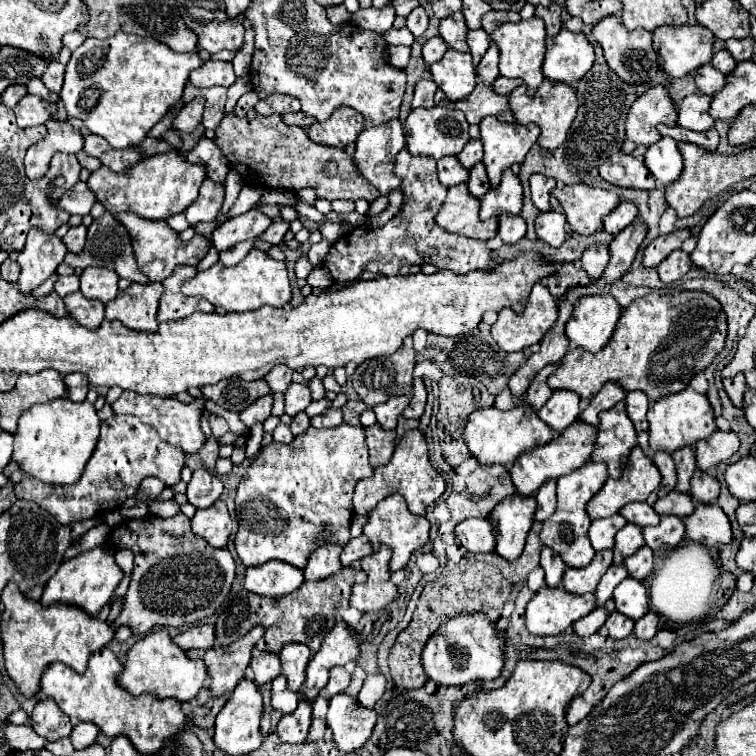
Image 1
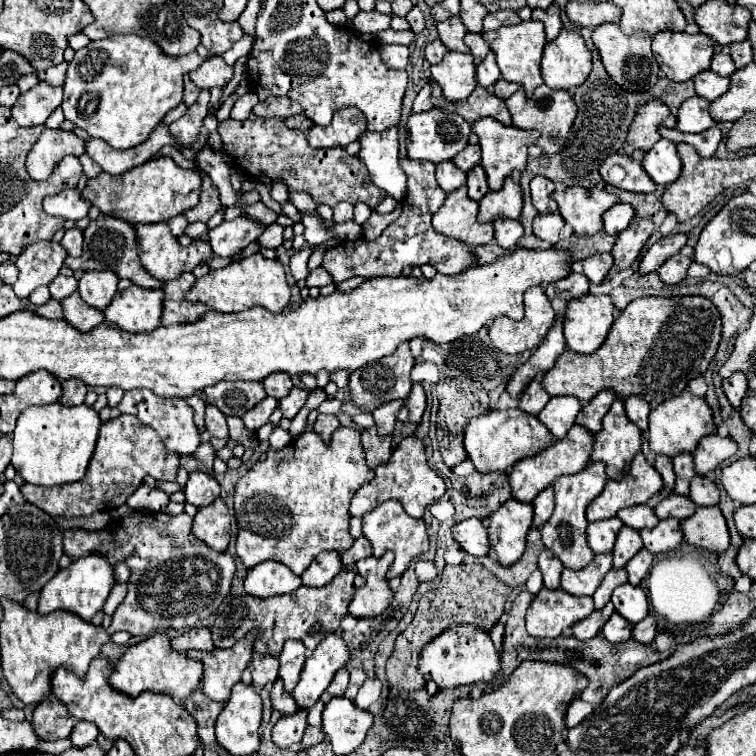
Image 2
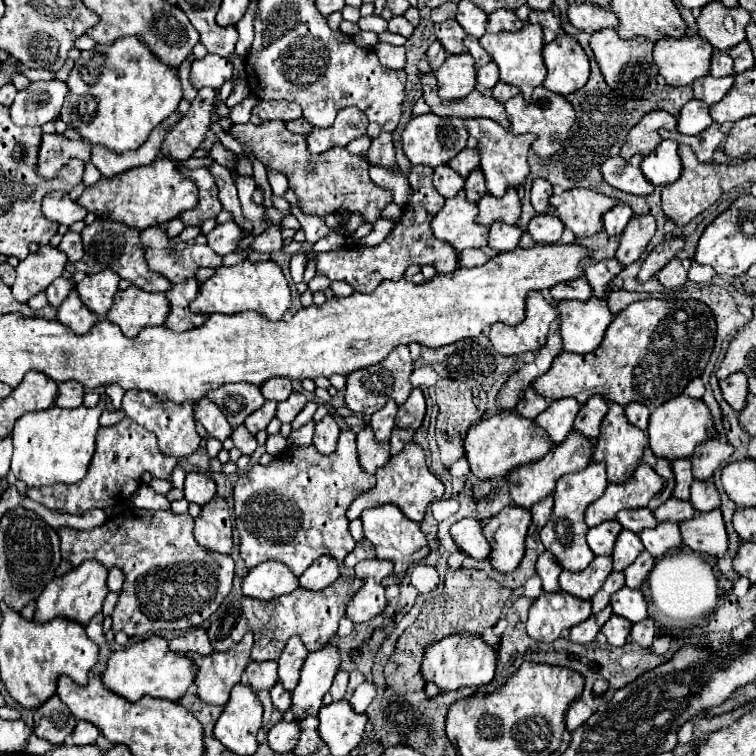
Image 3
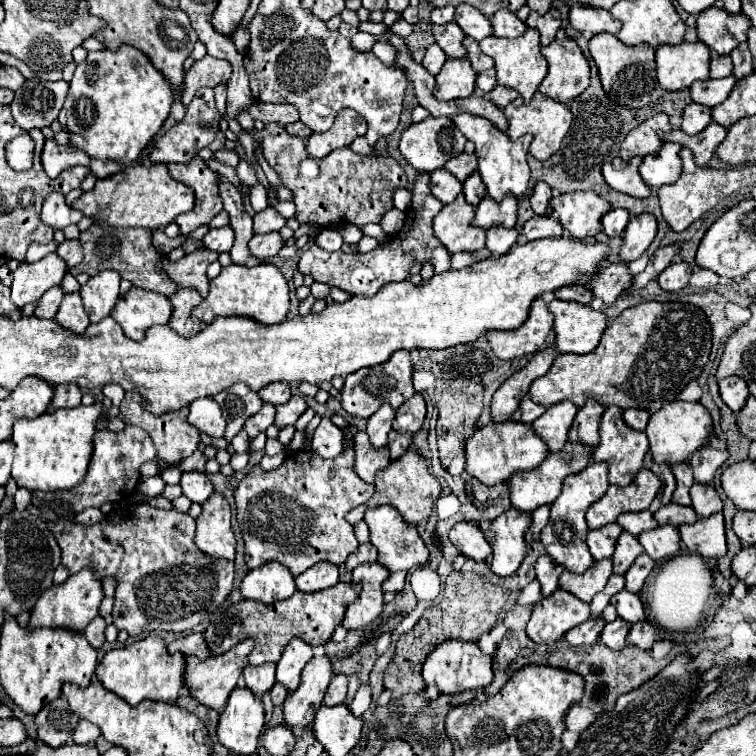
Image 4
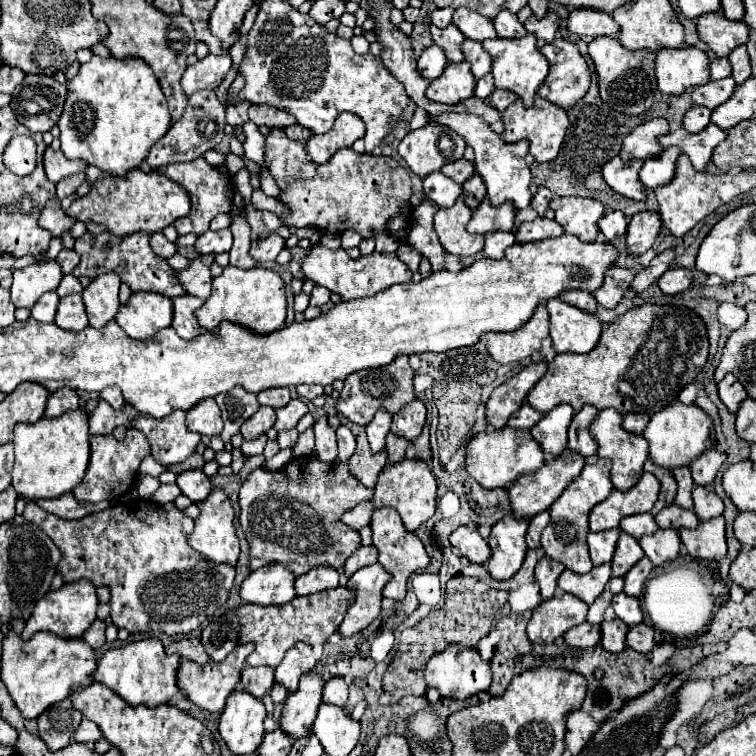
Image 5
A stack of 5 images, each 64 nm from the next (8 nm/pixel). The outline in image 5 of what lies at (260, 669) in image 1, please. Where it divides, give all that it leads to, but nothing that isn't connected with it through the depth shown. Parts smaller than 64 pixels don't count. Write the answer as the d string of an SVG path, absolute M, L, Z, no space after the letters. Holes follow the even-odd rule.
M246 666L242 670L242 686L256 698L268 694L272 684L274 684L274 668L270 666L256 666L256 668Z

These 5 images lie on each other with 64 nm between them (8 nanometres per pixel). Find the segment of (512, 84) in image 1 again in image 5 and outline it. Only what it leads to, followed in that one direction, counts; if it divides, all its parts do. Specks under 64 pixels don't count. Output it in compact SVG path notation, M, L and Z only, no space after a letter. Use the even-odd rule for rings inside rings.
M494 90L494 92L488 96L488 102L490 102L496 110L504 112L516 98L518 98L518 96L516 96L514 92L508 92L508 90Z

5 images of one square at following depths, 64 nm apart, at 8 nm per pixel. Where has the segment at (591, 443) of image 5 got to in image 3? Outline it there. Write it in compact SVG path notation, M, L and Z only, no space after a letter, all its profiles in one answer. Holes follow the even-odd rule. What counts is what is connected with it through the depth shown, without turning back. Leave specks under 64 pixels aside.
M592 396L578 412L574 420L574 430L582 432L590 440L600 434L600 422L608 412L608 400L604 396Z

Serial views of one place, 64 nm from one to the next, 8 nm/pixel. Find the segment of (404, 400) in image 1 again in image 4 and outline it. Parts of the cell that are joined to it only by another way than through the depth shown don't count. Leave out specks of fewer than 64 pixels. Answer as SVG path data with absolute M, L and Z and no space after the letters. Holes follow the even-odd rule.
M384 404L378 408L378 412L374 412L370 418L368 418L368 436L370 436L370 442L376 446L376 448L382 448L388 444L388 434L392 430L392 420L394 420L394 408L390 408L390 404Z

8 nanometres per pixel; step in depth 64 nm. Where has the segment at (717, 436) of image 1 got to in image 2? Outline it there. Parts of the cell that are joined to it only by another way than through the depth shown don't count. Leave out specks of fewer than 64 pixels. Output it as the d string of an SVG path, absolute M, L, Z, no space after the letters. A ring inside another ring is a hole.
M718 434L704 436L692 454L694 456L694 468L698 474L706 476L706 472L718 468L724 460L734 456L736 450L738 450L738 444L730 436L724 436L724 438Z

